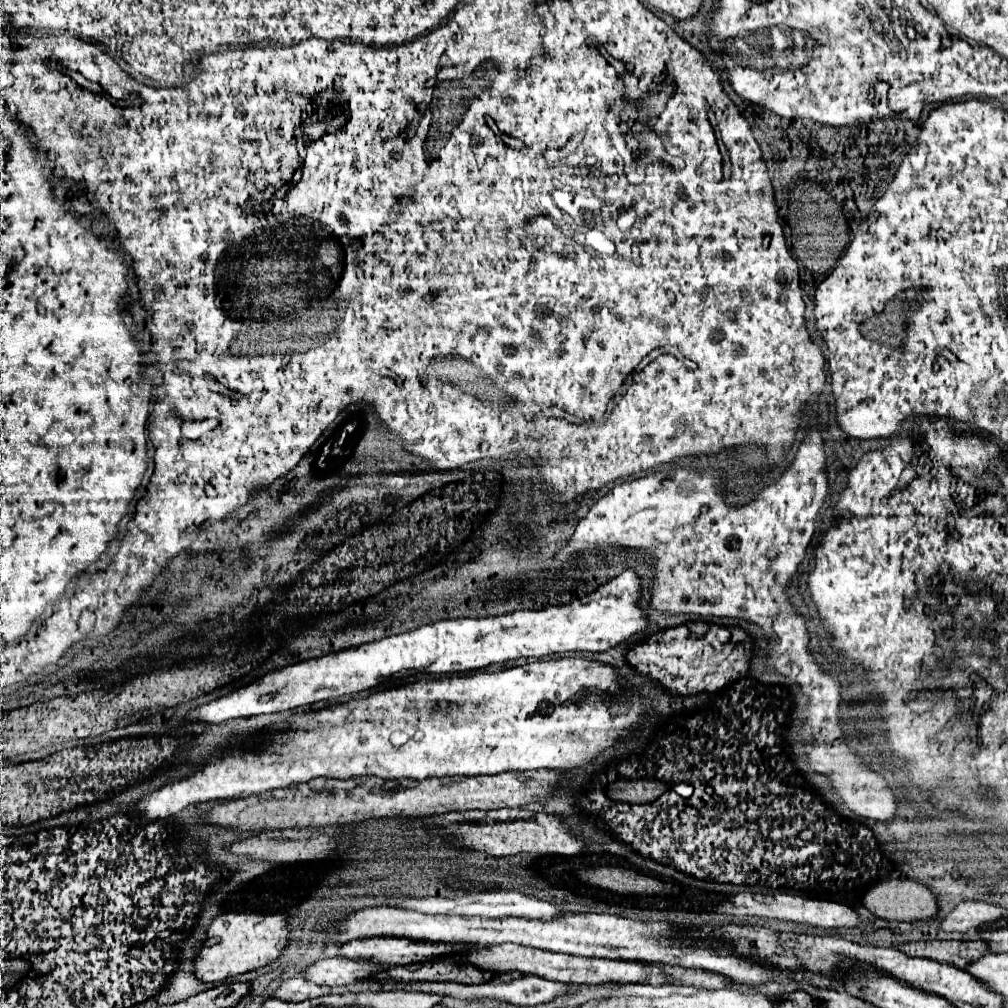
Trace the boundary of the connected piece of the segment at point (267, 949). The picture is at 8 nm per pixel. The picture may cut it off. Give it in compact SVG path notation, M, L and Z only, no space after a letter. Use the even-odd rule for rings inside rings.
M234 912L220 914L210 922L210 926L206 928L206 940L194 952L194 960L192 960L194 976L202 982L218 982L218 980L226 980L230 976L260 968L280 956L280 950L288 942L288 930L290 928L286 924L284 914L234 914Z

